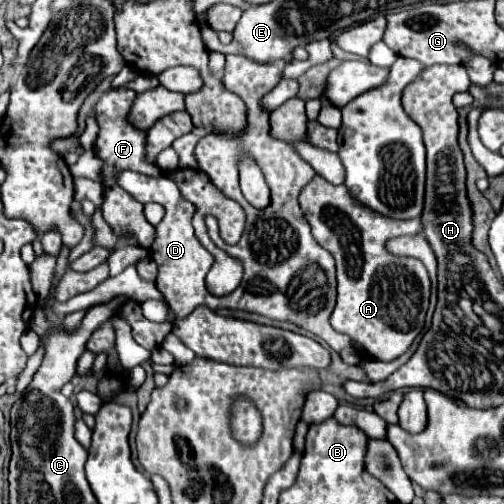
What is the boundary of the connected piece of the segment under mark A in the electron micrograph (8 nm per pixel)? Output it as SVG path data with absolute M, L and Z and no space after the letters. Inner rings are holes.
M314 176L314 180L300 192L300 208L310 222L312 236L316 242L332 252L336 266L338 266L338 302L332 312L332 326L354 338L366 352L368 358L378 358L378 360L394 360L402 356L414 338L420 334L424 328L424 318L428 310L428 298L430 298L430 278L424 268L424 264L418 258L408 258L408 256L394 256L386 250L386 242L396 236L406 236L406 234L418 234L422 232L420 220L394 220L388 216L382 216L368 206L360 204L350 196L350 192L344 186L334 186L326 182L322 176Z

